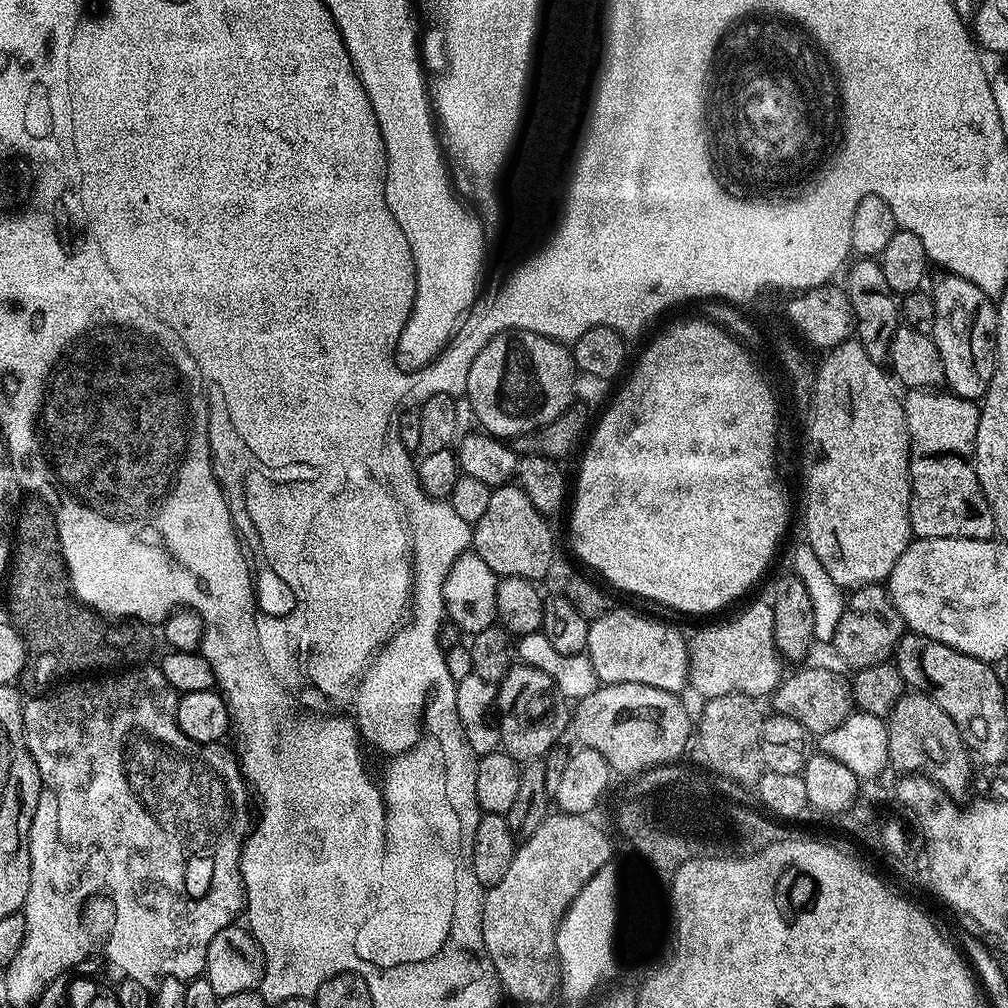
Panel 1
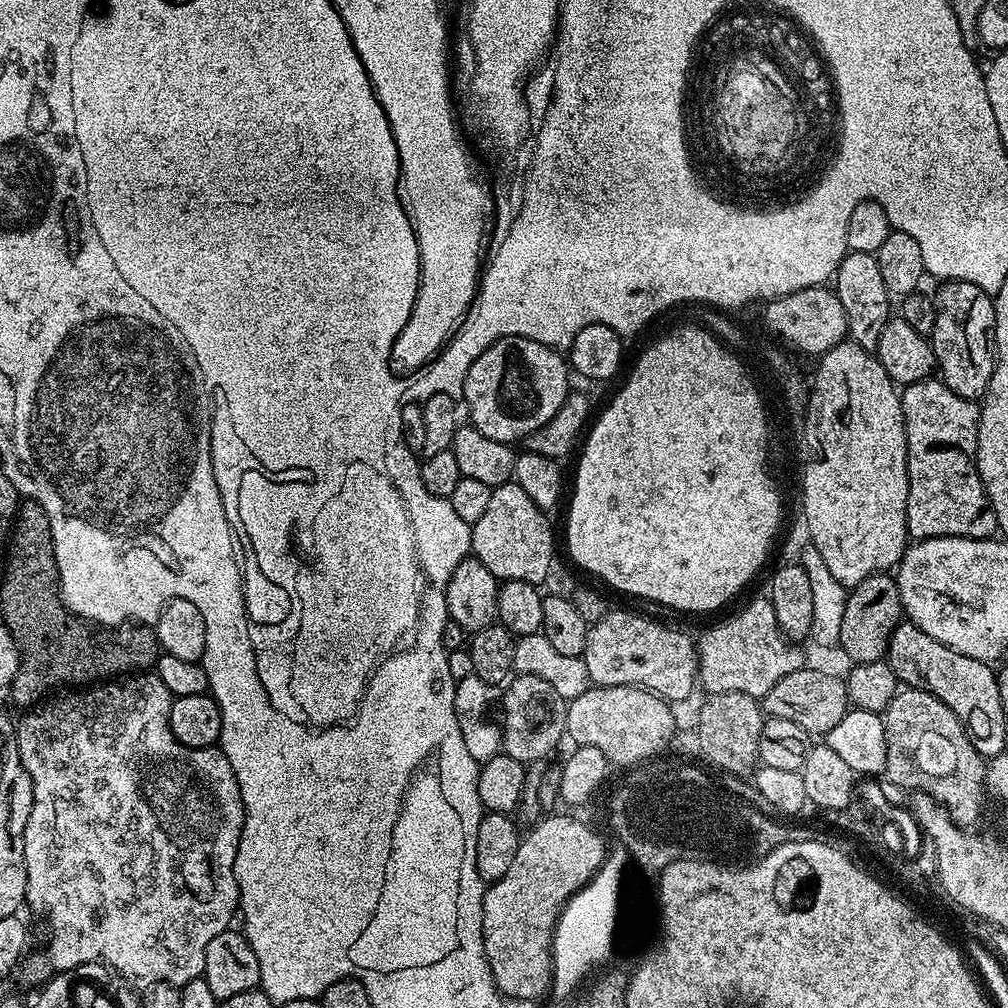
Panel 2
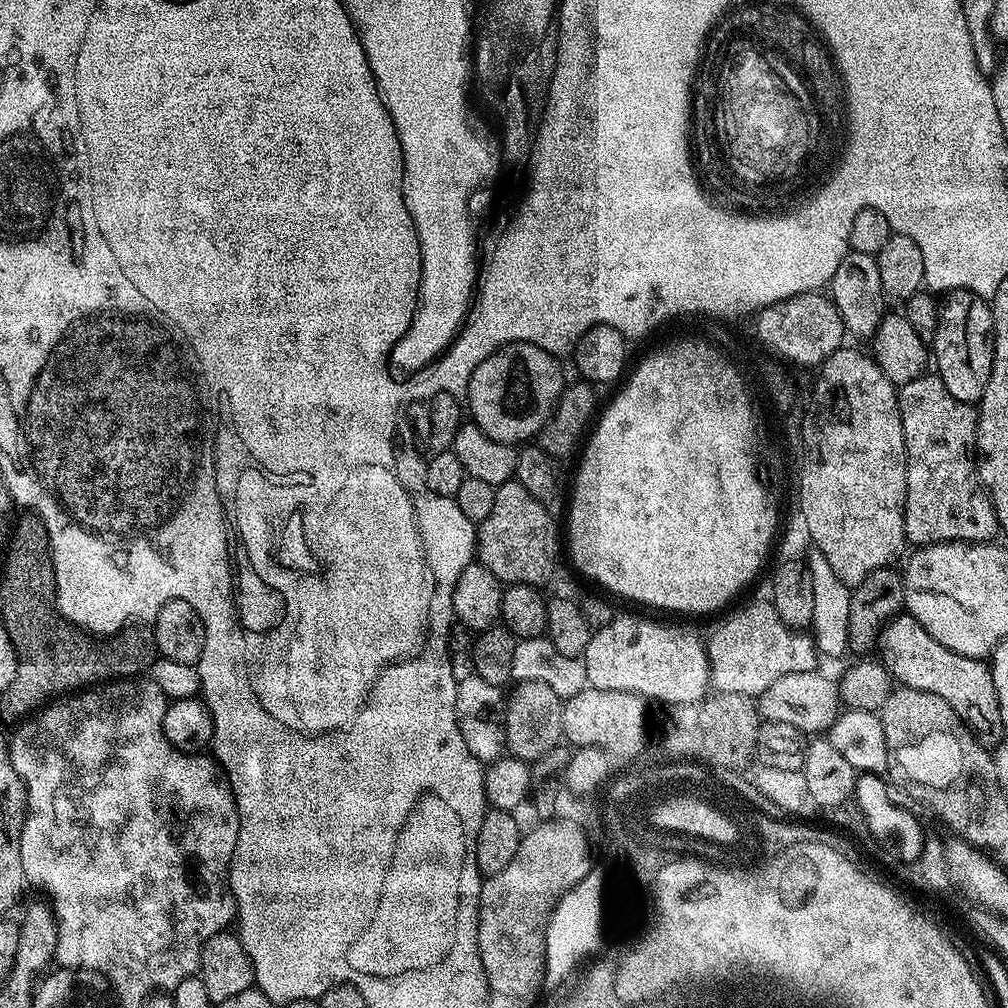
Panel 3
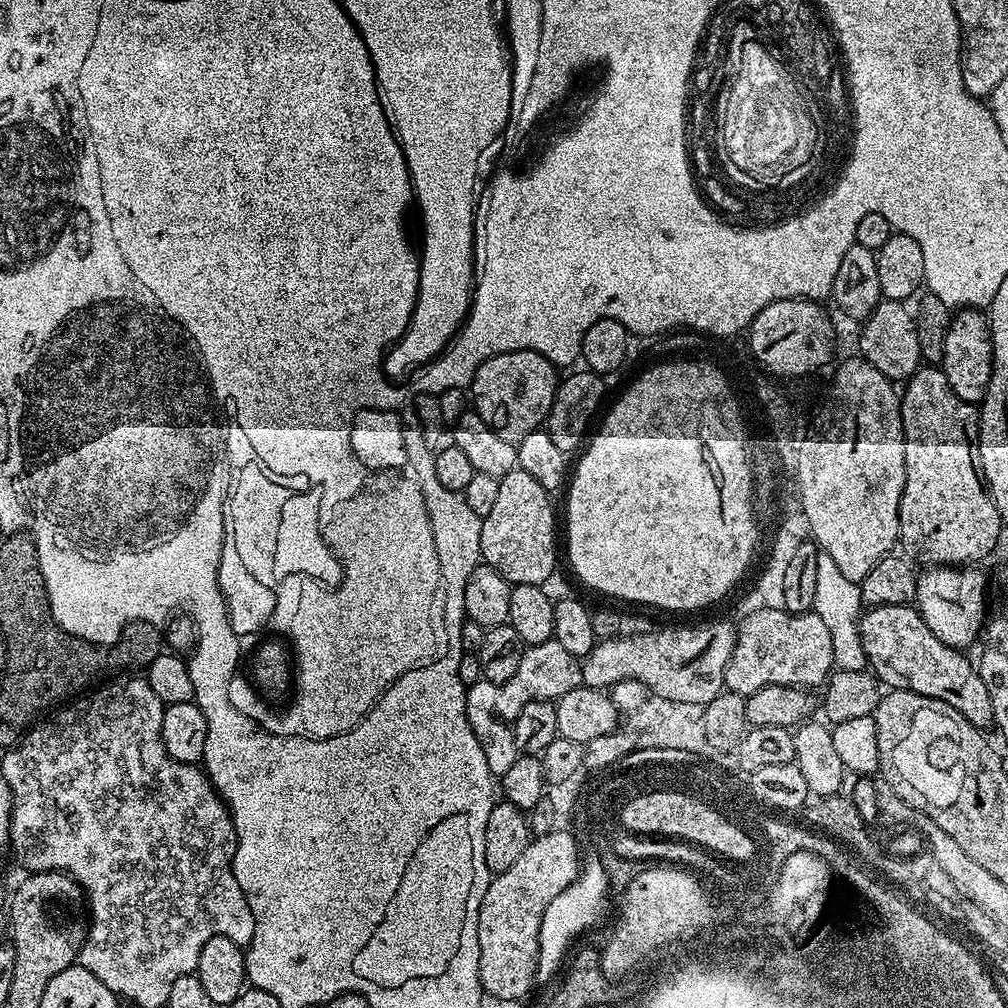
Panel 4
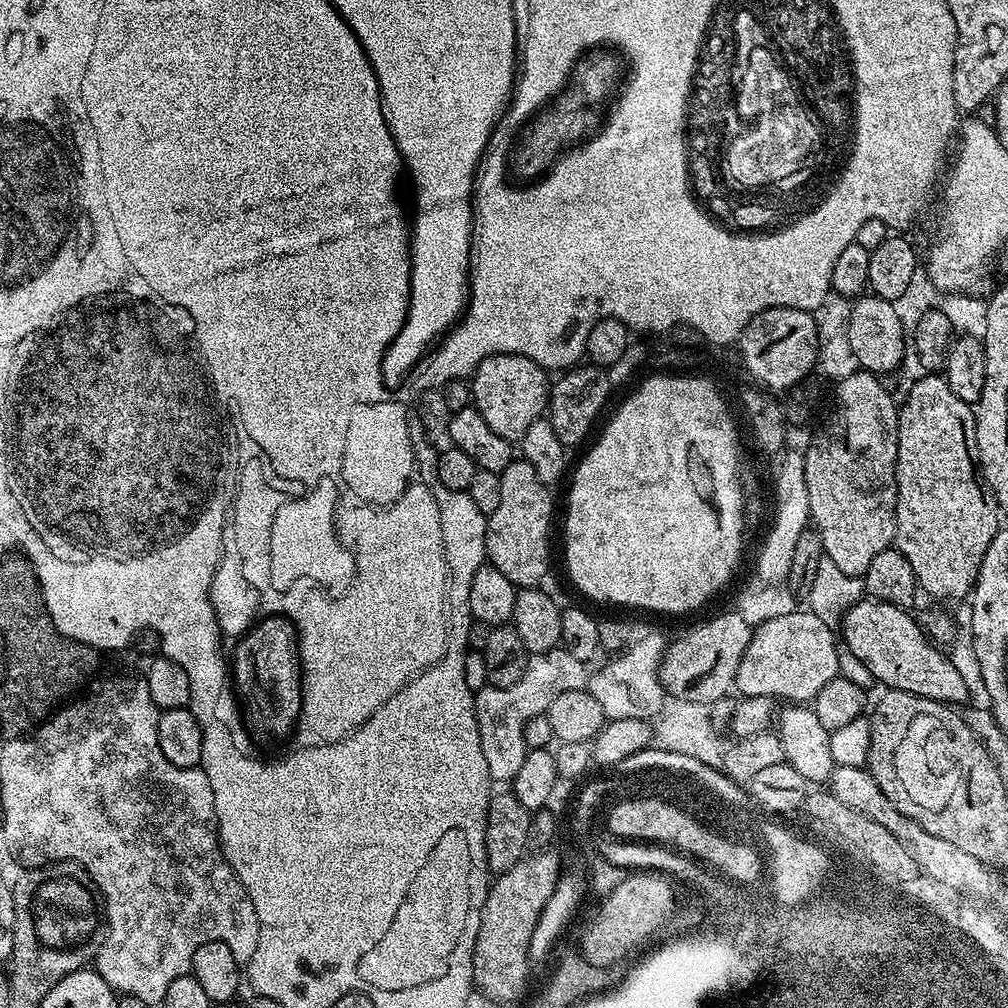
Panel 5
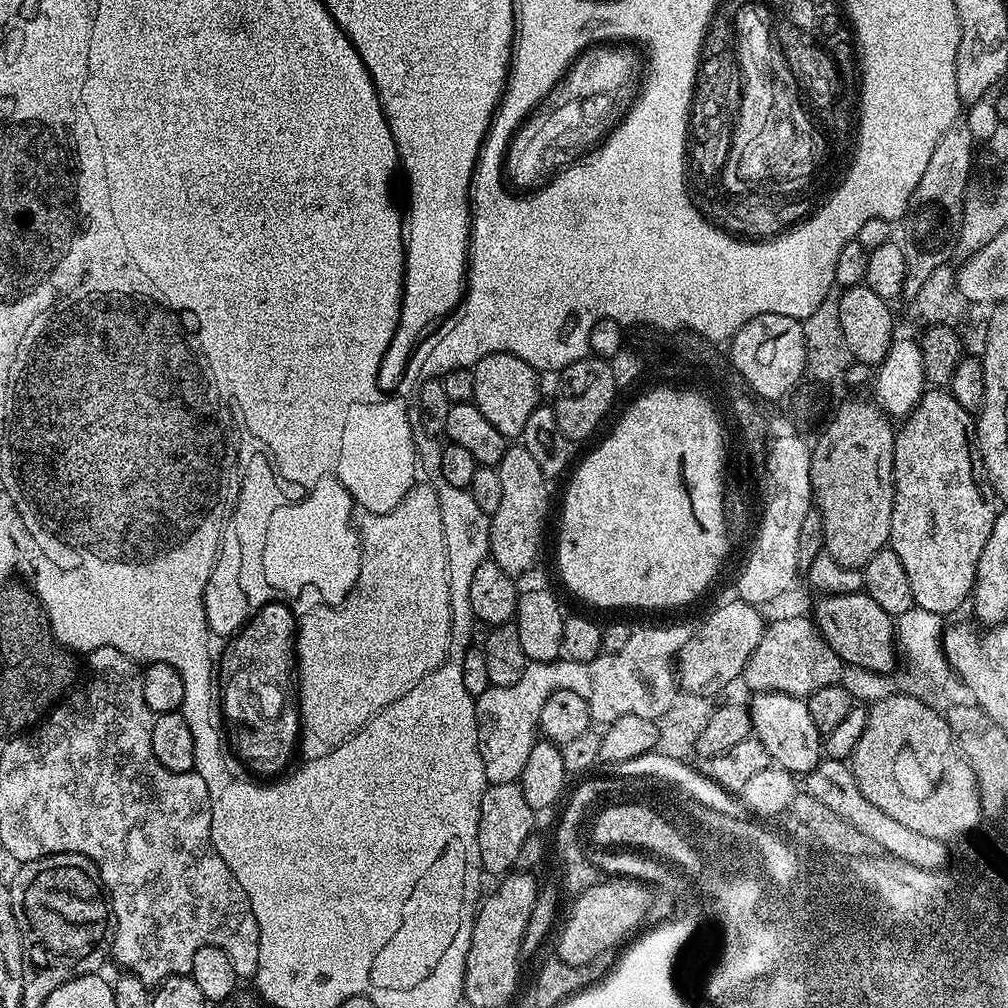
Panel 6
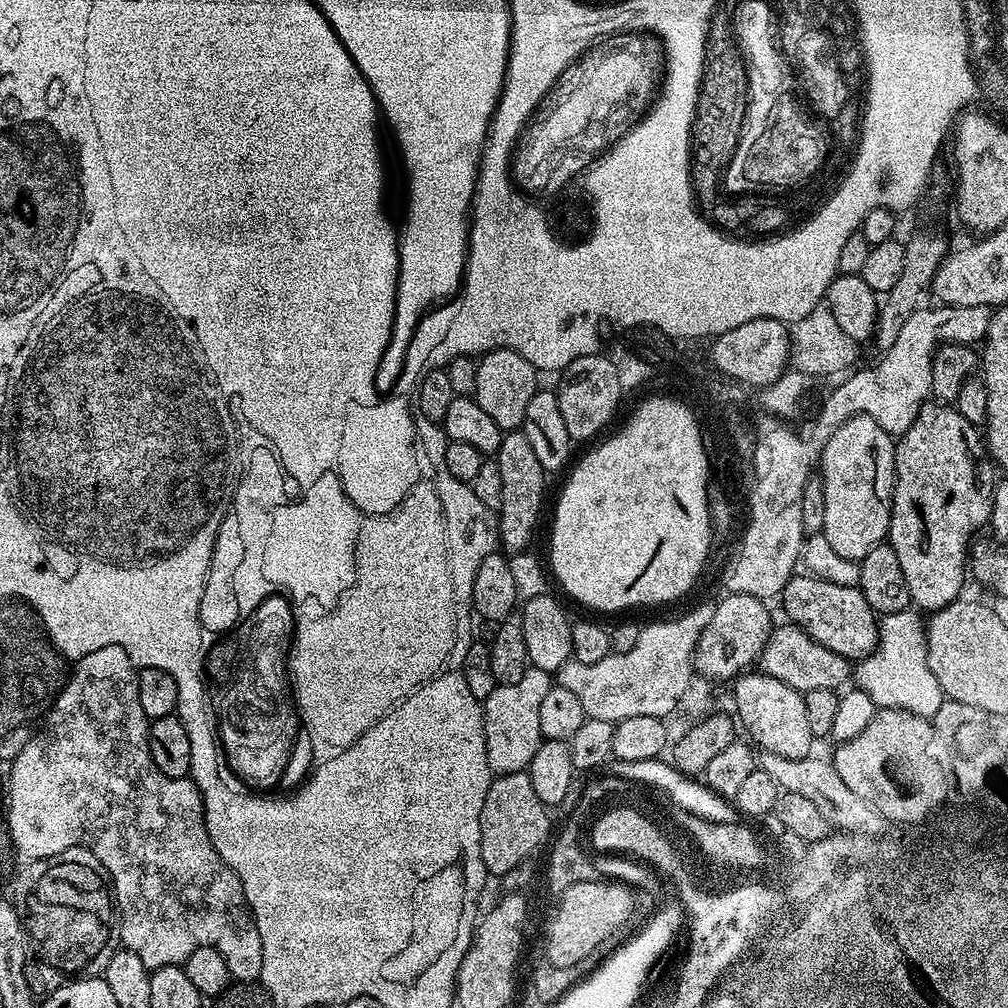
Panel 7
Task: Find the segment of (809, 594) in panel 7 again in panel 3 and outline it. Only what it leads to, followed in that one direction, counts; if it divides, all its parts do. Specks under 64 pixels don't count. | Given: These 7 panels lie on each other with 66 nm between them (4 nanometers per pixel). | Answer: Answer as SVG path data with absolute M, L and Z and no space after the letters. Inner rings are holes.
M907 614L893 616L880 629L878 656L897 685L938 694L938 698L942 698L960 715L981 744L996 746L1003 741L1000 739L1005 739L992 670L984 660L966 658L962 654L954 654L954 650L946 650L942 642L934 642L922 625Z

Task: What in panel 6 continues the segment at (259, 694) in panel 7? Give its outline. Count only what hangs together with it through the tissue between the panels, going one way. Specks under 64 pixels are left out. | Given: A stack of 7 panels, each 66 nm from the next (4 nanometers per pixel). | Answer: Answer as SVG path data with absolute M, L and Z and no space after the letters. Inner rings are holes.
M279 602L267 604L253 612L244 627L225 644L228 645L225 646L224 653L221 656L219 653L218 656L218 708L224 713L226 728L231 736L231 747L249 773L260 778L279 777L289 767L288 759L292 752L294 756L297 751L300 738L298 684L294 679L296 619L288 605Z

